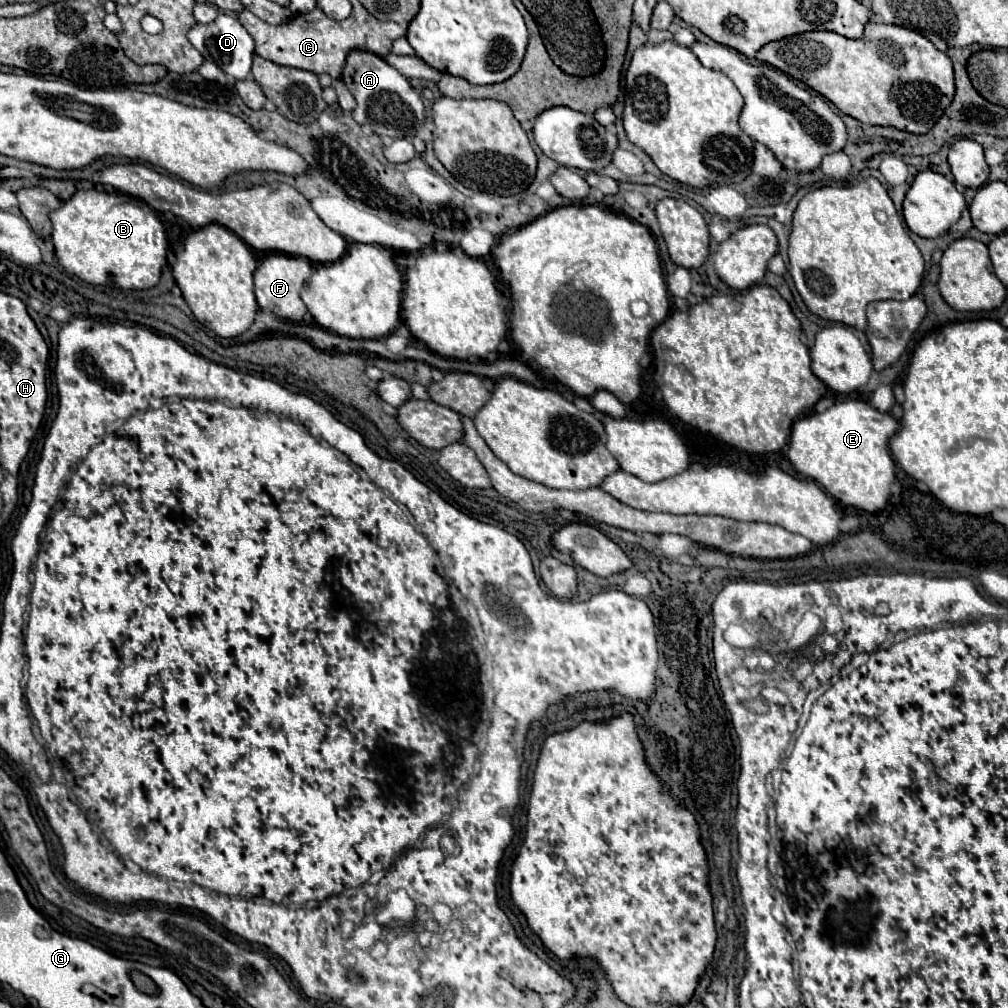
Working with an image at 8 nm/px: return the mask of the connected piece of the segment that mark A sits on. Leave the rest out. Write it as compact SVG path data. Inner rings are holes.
M362 49L350 51L346 57L342 81L358 103L352 111L352 119L358 125L370 123L376 135L408 139L414 137L418 129L424 125L426 109L422 103L422 95L410 85L410 81L402 73L388 65L380 55Z

